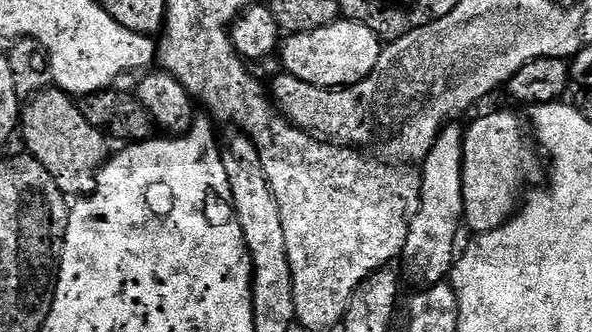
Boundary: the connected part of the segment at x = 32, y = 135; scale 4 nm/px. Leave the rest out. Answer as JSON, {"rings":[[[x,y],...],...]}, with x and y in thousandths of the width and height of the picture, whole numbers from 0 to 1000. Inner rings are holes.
{"rings":[[[68,268],[47,307],[35,331],[35,416],[39,404],[44,461],[76,503],[106,584],[132,587],[133,536],[152,539],[182,485],[182,419],[144,361],[128,298],[103,268]]]}

